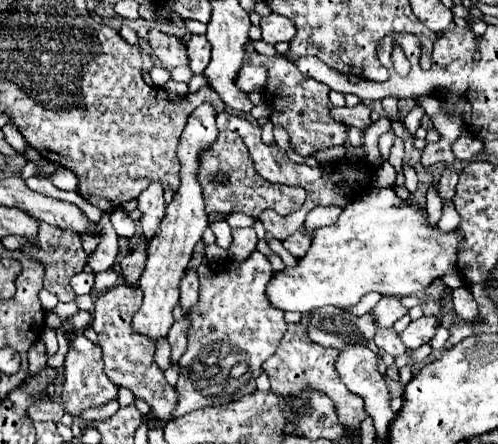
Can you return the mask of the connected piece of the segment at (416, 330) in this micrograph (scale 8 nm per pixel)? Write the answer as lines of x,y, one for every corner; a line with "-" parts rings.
422,316
420,320
410,322
410,326
400,334
400,338
408,348
416,350
434,338
438,326
440,326
440,322
436,320
436,316

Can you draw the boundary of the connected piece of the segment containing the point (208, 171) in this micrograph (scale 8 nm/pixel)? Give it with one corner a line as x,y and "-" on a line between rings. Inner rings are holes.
220,132
214,148
210,152
202,152
202,164
200,164
200,184
206,196
206,212
220,212
220,214
232,214
234,212
244,212
248,216
258,218
258,214
266,208
276,210
278,214
286,216
296,210
296,188
294,186
280,186
280,184
270,184
262,180
250,166
250,154
246,152
246,146
234,132
-
216,174
226,174
226,184
214,186
214,176

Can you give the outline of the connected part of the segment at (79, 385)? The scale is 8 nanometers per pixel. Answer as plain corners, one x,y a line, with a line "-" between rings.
78,332
70,340
70,348
64,360
64,388
62,388
62,404
64,410
72,416
80,416
90,406
102,406
108,400
118,396
118,386
110,382
102,364
102,348
92,344
82,332

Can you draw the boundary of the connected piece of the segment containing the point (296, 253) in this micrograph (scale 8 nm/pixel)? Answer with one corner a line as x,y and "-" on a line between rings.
296,232
294,236
288,236
288,238
286,238
286,250
288,250
296,260
304,258
304,254
308,252
308,248
310,248
310,238
308,238
306,234
302,234
302,232

